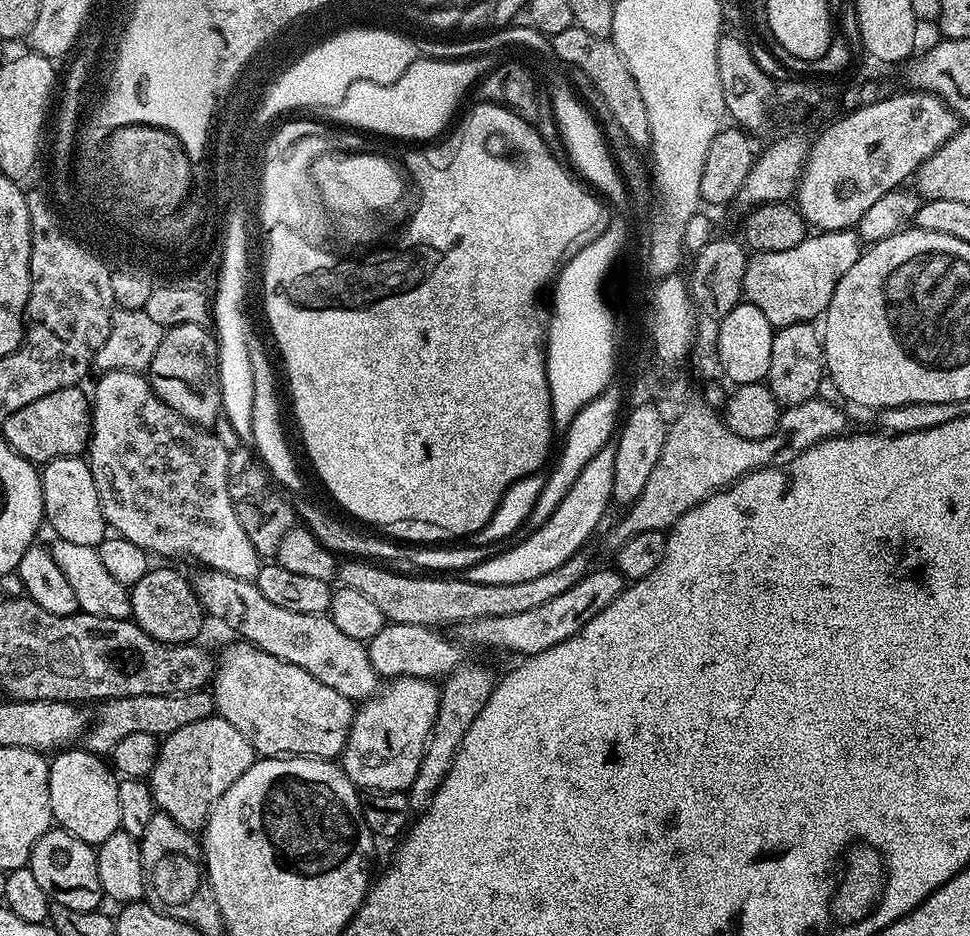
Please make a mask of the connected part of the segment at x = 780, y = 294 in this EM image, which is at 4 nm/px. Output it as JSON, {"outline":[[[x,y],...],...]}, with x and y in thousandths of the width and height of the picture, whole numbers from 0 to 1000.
{"outline":[[[869,244],[863,248],[834,250],[815,267],[779,269],[771,276],[766,319],[781,327],[797,351],[844,343],[854,332],[868,293],[885,280],[888,268],[886,247]]]}

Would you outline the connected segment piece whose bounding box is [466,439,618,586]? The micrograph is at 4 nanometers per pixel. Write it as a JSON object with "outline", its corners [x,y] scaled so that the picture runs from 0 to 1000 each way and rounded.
{"outline":[[[634,469],[625,472],[604,498],[600,506],[592,511],[592,519],[584,524],[584,532],[573,538],[571,549],[559,558],[559,562],[547,565],[537,581],[524,585],[521,590],[508,589],[497,600],[480,608],[480,618],[501,626],[522,626],[526,622],[546,622],[546,618],[556,618],[558,613],[567,613],[574,605],[579,605],[584,596],[599,589],[610,573],[610,567],[619,560],[627,538],[632,537],[631,520],[633,519],[633,489],[637,489],[637,476]]]}

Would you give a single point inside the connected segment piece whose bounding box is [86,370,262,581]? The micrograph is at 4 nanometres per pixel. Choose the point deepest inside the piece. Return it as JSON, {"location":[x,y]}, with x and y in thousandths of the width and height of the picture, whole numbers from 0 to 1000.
{"location":[167,515]}

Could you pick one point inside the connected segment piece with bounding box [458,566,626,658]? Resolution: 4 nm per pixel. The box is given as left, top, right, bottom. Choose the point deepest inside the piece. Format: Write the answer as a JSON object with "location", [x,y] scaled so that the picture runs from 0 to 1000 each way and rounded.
{"location":[545,676]}

